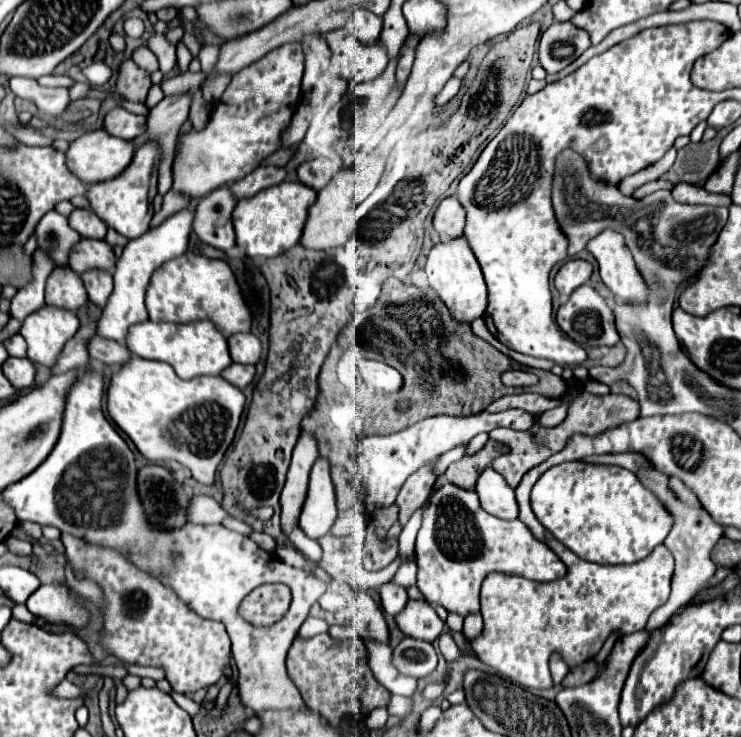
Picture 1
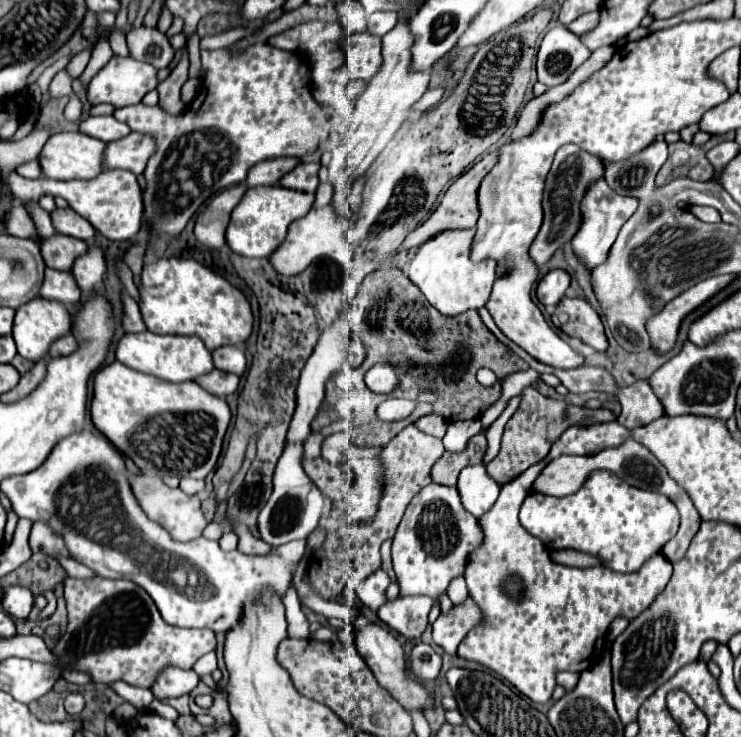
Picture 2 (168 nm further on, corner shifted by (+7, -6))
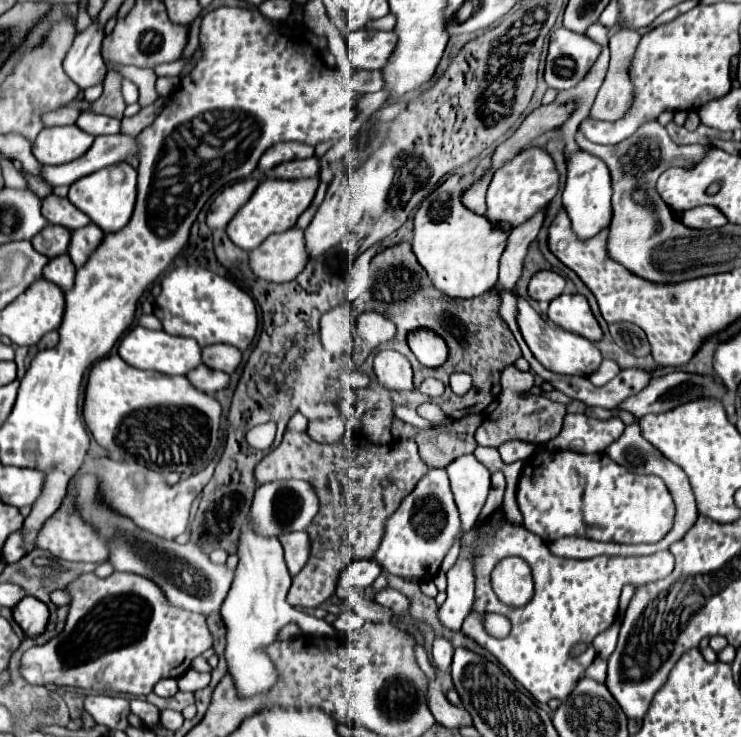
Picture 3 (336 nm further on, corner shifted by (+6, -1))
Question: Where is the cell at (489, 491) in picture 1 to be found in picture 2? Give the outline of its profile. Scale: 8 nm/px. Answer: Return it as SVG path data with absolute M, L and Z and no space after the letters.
M470 465L460 471L456 489L462 505L474 517L482 517L498 499L500 485L488 475L484 465Z

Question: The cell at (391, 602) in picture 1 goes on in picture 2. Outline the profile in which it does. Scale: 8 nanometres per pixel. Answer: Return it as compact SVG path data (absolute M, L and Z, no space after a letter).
M378 569L378 571L374 571L374 573L370 573L358 587L356 587L356 593L358 593L358 597L360 597L360 601L364 603L364 605L368 605L370 609L378 609L382 603L386 603L386 587L390 585L390 579L388 579L388 575L382 571L382 569Z

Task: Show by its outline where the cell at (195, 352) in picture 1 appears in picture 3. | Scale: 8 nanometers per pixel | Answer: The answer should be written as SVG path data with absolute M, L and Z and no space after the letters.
M135 326L133 330L129 330L123 336L117 352L131 366L135 366L139 370L155 370L161 374L187 374L203 362L201 360L201 346L193 338L171 336L163 330L147 330L143 326Z

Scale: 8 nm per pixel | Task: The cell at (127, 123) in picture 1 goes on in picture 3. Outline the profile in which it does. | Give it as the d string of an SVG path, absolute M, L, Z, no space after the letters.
M83 112L77 120L77 126L85 130L87 134L101 136L101 134L119 134L121 132L121 120L111 118L111 116L99 116L99 114L89 114Z

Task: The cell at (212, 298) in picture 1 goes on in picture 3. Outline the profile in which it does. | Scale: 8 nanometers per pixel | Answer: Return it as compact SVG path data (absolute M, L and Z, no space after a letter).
M177 266L161 278L161 294L155 300L153 314L161 320L167 334L195 338L199 346L223 342L245 350L257 332L253 298L227 278L199 266Z

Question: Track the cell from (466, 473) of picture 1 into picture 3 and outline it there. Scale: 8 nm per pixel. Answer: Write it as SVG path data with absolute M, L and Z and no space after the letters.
M481 414L467 416L461 422L453 422L441 430L423 430L405 422L393 422L393 436L407 438L413 436L423 462L429 468L447 468L453 460L463 454L471 454L477 448L475 430L483 422Z

